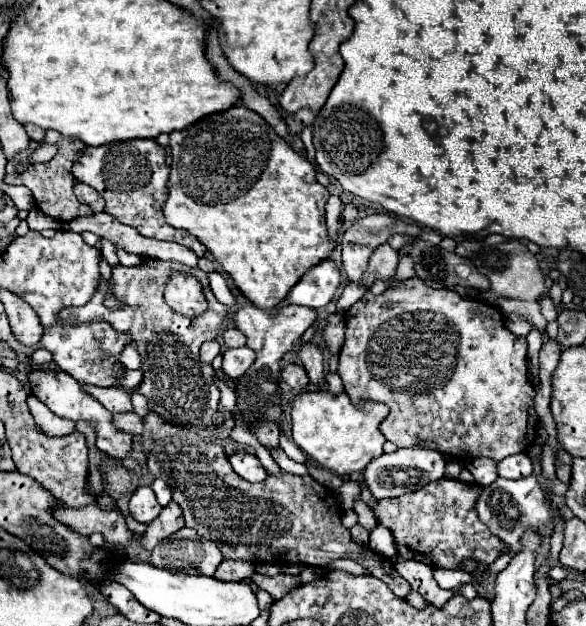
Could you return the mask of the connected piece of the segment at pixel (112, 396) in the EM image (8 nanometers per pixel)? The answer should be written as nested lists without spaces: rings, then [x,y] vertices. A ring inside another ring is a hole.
[[[82,385],[82,389],[86,393],[90,393],[94,399],[98,399],[110,413],[120,415],[120,413],[130,413],[132,409],[132,401],[130,401],[130,393],[126,389],[86,389],[86,385]]]

